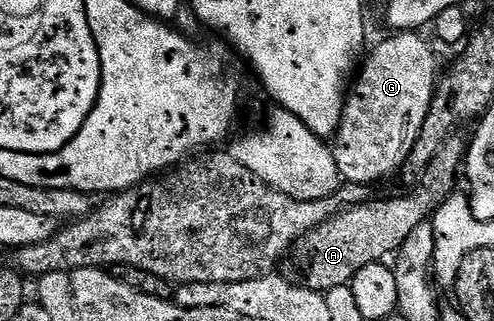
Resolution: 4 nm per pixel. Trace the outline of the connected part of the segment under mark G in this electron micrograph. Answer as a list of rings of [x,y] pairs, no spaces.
[[[419,32],[392,33],[392,38],[385,39],[372,54],[370,51],[362,59],[361,69],[343,103],[343,115],[339,117],[339,128],[333,139],[335,163],[344,183],[356,182],[366,186],[379,184],[382,178],[390,174],[398,175],[403,169],[403,163],[413,152],[431,107],[437,81],[435,54],[421,35]]]

